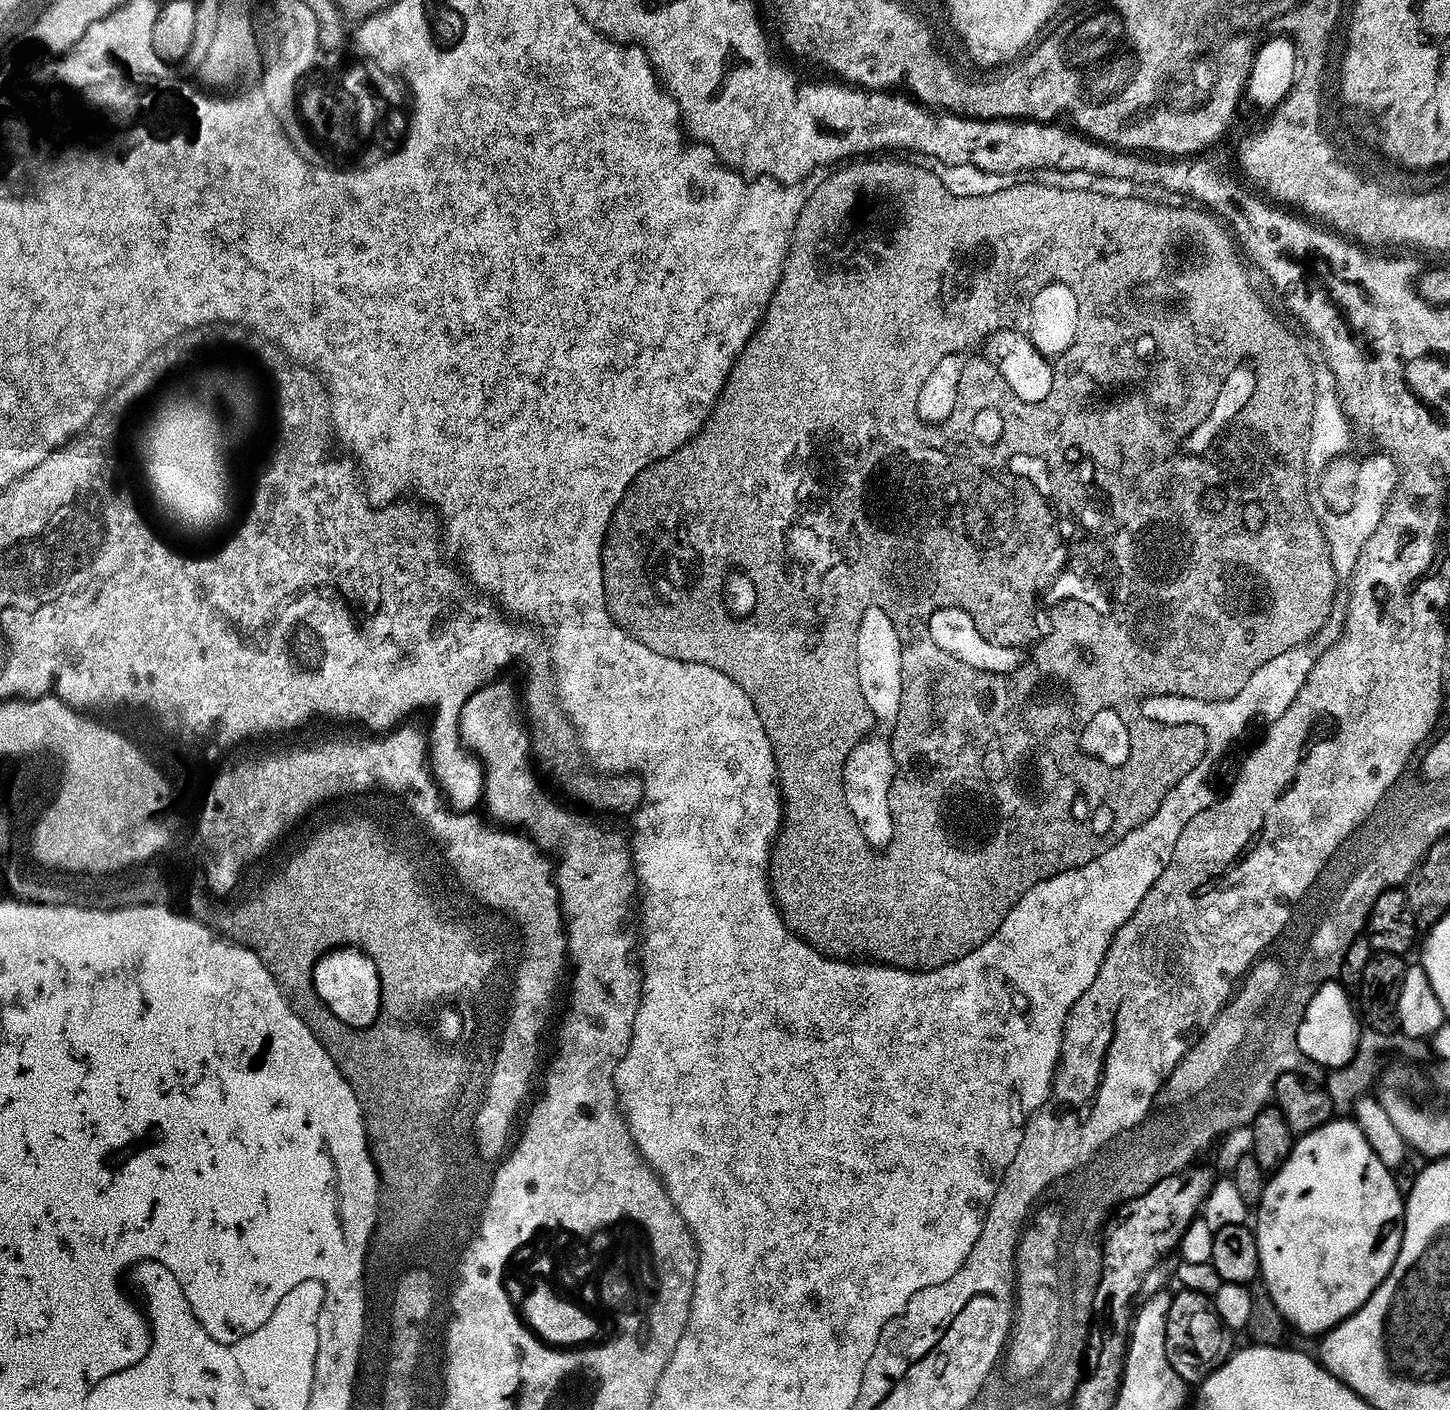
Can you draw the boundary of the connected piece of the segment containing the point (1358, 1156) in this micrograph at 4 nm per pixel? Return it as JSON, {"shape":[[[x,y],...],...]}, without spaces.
{"shape":[[[1333,1118],[1327,1124],[1303,1133],[1293,1143],[1290,1154],[1284,1159],[1283,1164],[1271,1173],[1258,1201],[1260,1209],[1257,1212],[1255,1209],[1254,1212],[1254,1218],[1256,1214],[1254,1231],[1258,1242],[1258,1258],[1260,1259],[1259,1279],[1267,1288],[1268,1296],[1274,1302],[1274,1306],[1278,1306],[1280,1313],[1288,1319],[1288,1323],[1296,1329],[1297,1333],[1304,1335],[1305,1332],[1308,1336],[1317,1335],[1316,1337],[1319,1337],[1321,1334],[1329,1332],[1348,1316],[1357,1312],[1370,1298],[1370,1294],[1374,1294],[1374,1290],[1384,1281],[1386,1274],[1390,1274],[1390,1270],[1398,1258],[1398,1250],[1402,1246],[1402,1238],[1404,1237],[1405,1202],[1402,1188],[1400,1192],[1400,1188],[1392,1176],[1395,1176],[1393,1169],[1382,1166],[1378,1154],[1374,1154],[1374,1150],[1370,1150],[1370,1142],[1366,1142],[1362,1130],[1352,1118],[1348,1118],[1348,1120]]]}

